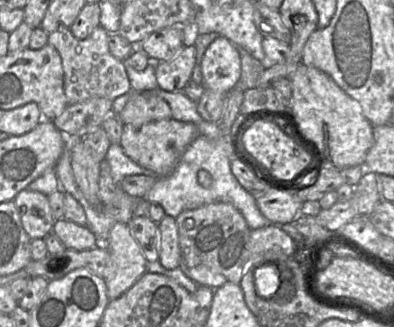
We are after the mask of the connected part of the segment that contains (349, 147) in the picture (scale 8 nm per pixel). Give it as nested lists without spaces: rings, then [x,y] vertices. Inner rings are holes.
[[[300,63],[289,76],[292,82],[292,99],[290,110],[295,116],[301,132],[311,140],[324,158],[326,167],[343,170],[362,165],[368,151],[373,145],[374,127],[363,115],[361,105],[342,90],[325,72]]]

